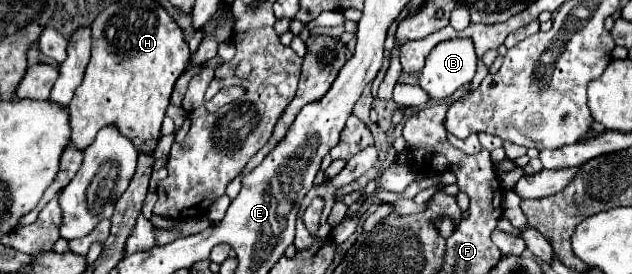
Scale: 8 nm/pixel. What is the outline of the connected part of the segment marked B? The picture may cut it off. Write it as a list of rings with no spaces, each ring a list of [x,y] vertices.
[[[451,39],[439,43],[427,57],[417,81],[429,99],[445,99],[459,87],[471,83],[477,67],[477,55],[471,39]]]

